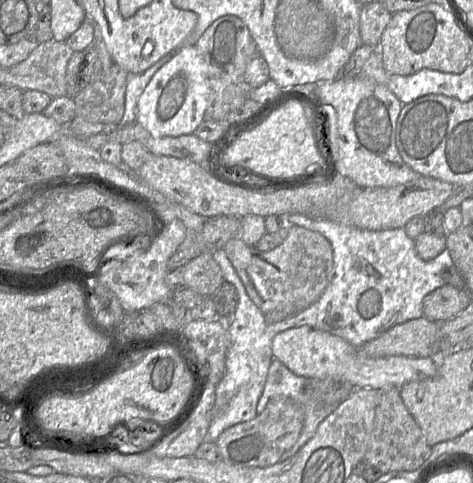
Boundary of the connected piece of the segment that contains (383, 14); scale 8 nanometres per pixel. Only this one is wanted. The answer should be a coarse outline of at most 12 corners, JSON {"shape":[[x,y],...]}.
{"shape":[[378,1],[363,5],[363,44],[378,46],[392,15]]}

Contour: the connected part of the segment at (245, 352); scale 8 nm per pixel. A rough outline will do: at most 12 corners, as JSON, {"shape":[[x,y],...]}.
{"shape":[[223,249],[238,293],[206,439],[255,418],[277,333]]}

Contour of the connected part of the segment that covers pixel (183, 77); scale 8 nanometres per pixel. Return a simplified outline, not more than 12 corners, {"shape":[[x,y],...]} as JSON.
{"shape":[[196,45],[156,71],[137,121],[158,137],[194,134],[210,84]]}

